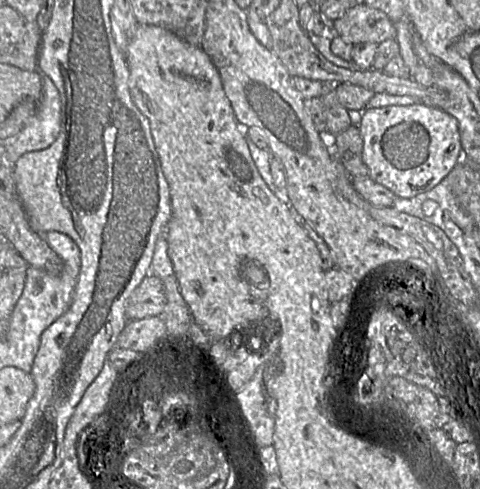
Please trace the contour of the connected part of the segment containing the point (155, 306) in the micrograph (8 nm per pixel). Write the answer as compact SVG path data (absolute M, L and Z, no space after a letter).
M148 274L127 301L127 321L161 316L166 305L164 284L159 277Z

